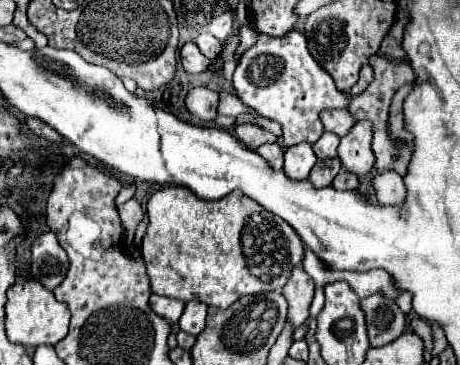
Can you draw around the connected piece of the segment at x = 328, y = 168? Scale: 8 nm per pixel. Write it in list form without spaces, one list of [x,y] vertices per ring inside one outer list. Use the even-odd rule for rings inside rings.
[[[323,159],[323,161],[317,161],[315,167],[311,169],[311,175],[309,175],[309,181],[315,185],[315,187],[329,187],[335,179],[335,175],[339,173],[341,169],[341,163],[339,159]]]

